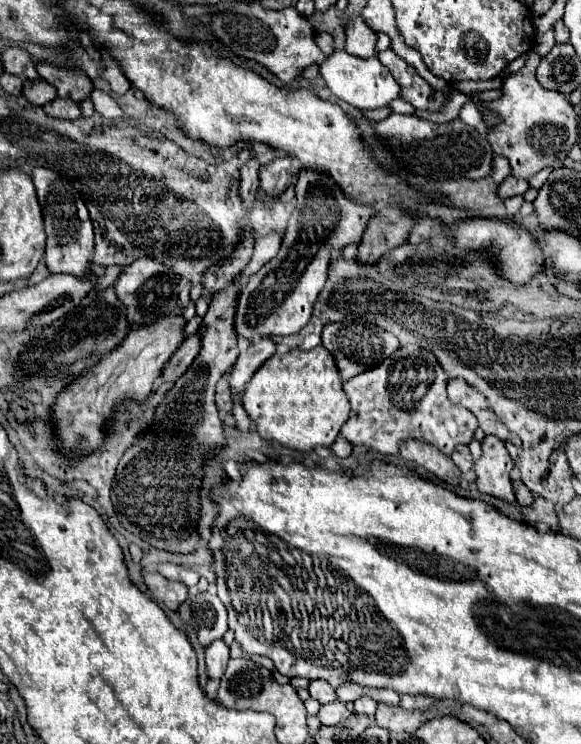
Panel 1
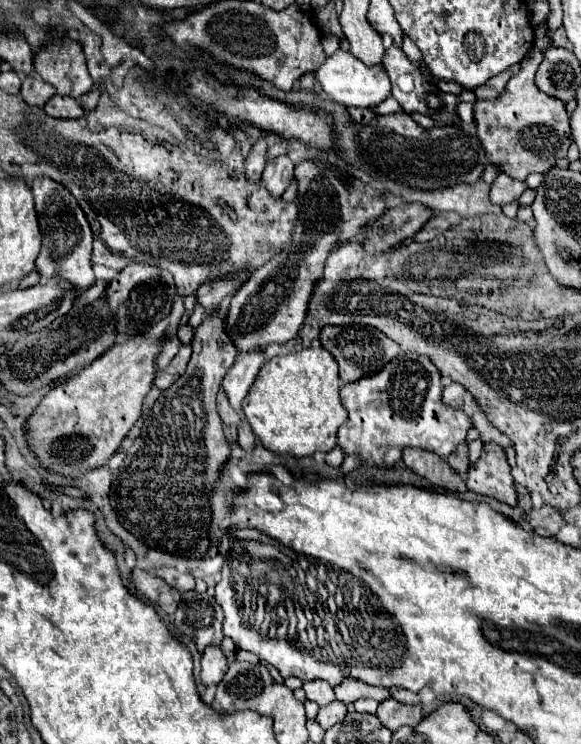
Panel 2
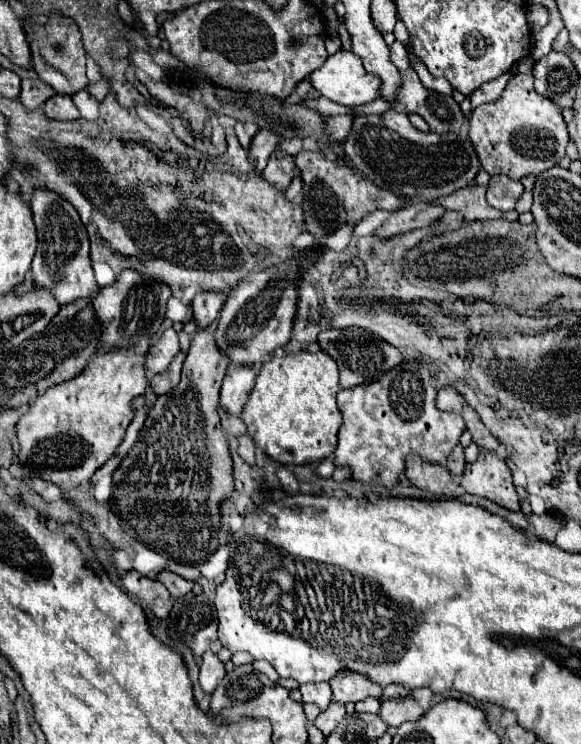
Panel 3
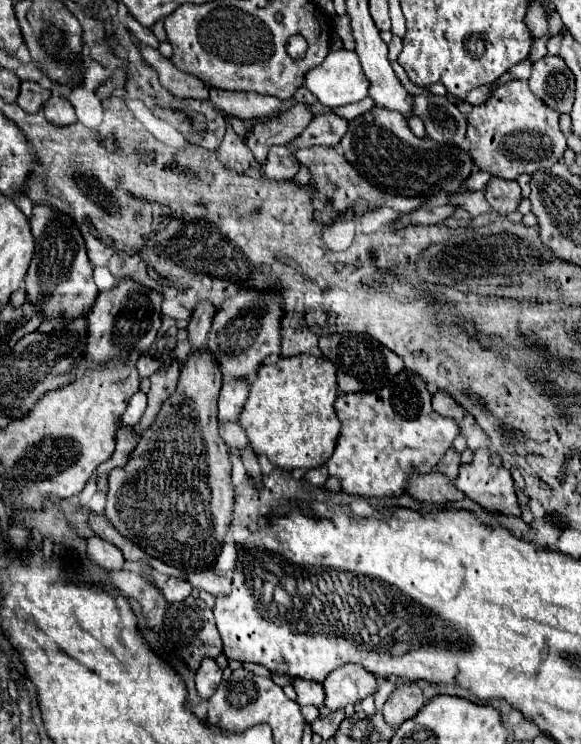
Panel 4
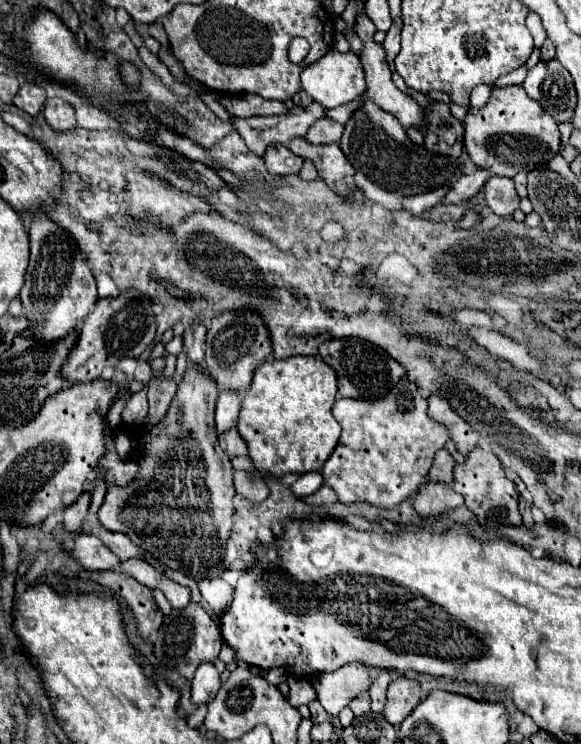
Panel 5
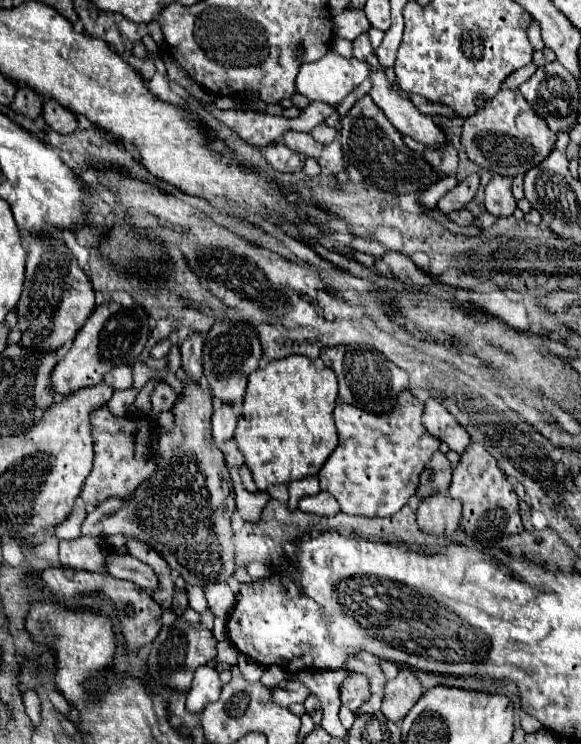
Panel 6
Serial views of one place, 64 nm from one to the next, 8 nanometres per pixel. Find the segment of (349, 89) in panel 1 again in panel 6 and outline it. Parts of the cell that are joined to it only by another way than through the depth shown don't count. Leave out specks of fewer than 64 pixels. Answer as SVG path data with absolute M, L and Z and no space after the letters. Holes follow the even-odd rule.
M330 50L324 58L300 66L300 72L296 78L296 92L304 94L308 100L318 100L324 104L338 106L360 82L364 82L368 78L368 74L370 74L370 70L368 70L366 62L360 62L358 58L344 58L338 52Z

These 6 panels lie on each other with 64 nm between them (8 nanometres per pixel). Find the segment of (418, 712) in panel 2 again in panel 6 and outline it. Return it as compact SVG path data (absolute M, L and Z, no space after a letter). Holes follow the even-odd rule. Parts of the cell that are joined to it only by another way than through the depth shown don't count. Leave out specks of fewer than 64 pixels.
M400 670L400 674L394 680L386 682L384 690L384 702L382 702L382 714L390 722L400 722L404 716L412 710L412 706L422 696L422 686L418 678L410 670Z

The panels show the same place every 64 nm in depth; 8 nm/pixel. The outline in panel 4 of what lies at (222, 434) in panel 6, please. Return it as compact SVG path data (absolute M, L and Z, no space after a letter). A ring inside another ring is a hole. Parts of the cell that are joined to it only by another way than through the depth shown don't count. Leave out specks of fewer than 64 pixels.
M230 378L222 384L218 398L218 418L220 422L238 420L242 406L248 400L248 380L246 378Z

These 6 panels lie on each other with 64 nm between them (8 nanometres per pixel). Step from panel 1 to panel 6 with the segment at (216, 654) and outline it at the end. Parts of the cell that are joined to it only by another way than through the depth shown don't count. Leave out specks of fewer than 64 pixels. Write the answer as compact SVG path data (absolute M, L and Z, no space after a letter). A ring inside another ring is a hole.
M200 666L194 672L194 680L192 680L192 686L188 690L186 708L190 712L202 712L204 706L218 700L220 688L222 688L222 684L218 678L218 670L212 666Z

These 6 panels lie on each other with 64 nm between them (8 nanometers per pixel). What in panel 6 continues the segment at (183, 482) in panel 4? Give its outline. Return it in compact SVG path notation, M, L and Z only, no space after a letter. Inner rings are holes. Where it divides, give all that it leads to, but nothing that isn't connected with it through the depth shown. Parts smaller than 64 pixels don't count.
M188 380L182 394L178 396L172 412L174 412L174 428L166 430L158 426L156 438L152 444L152 458L158 464L154 474L144 480L138 490L134 490L126 500L124 498L108 498L98 504L84 520L82 534L84 536L110 536L124 534L128 538L136 538L140 542L150 544L166 564L176 570L186 582L198 584L198 578L208 582L222 582L234 572L234 544L232 544L232 528L230 514L234 512L234 490L230 470L226 466L224 454L212 440L212 394L202 390L202 386L194 380Z

